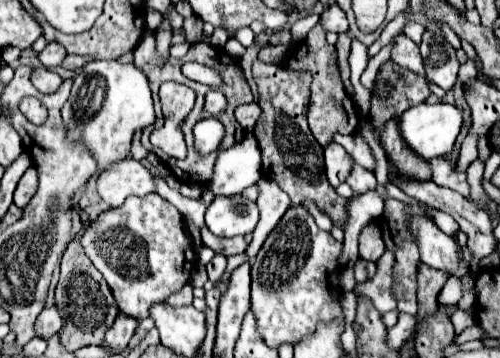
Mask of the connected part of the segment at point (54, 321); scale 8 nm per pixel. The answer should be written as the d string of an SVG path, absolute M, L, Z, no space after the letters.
M56 306L42 310L40 316L38 316L38 320L36 320L36 324L34 324L36 336L40 336L44 340L48 340L50 336L54 336L60 328L62 328L62 318L60 318Z

